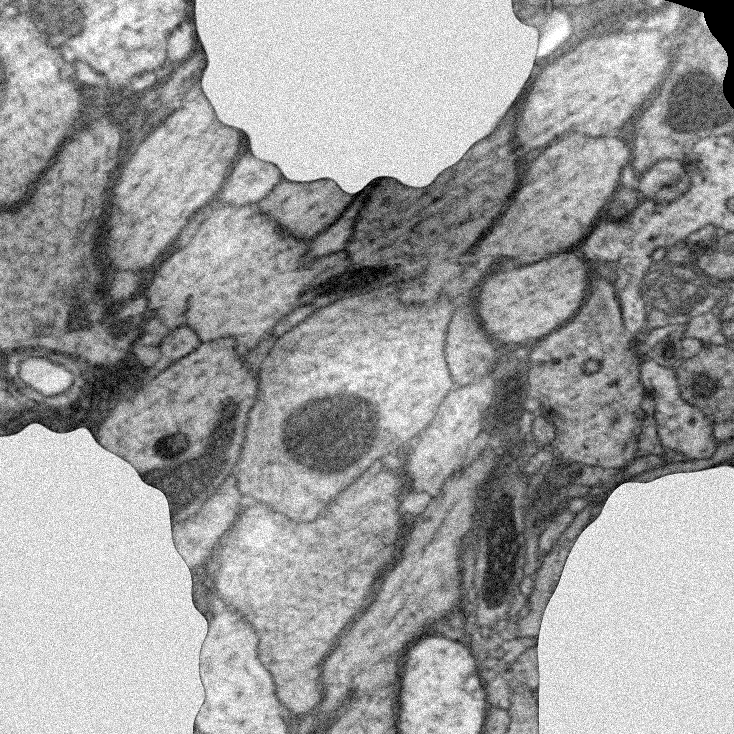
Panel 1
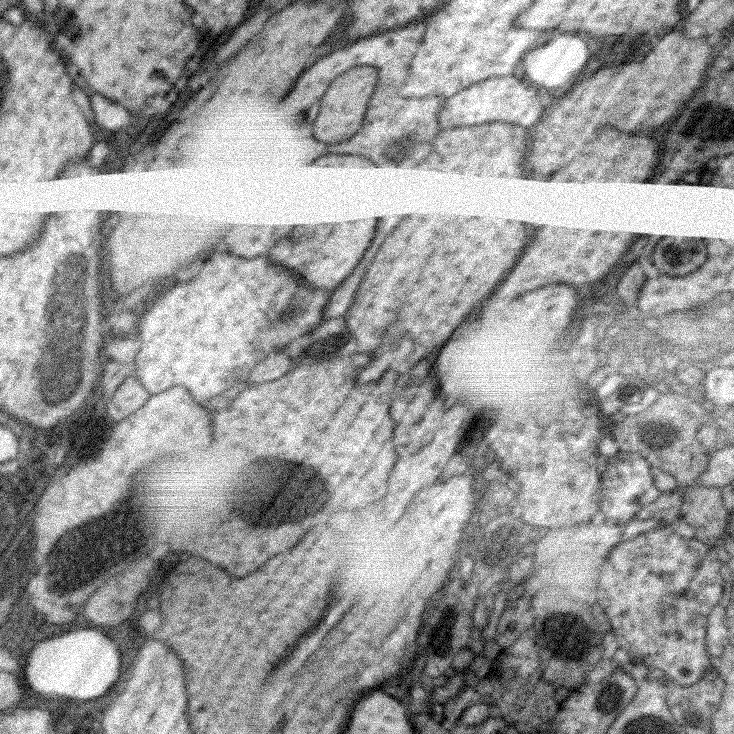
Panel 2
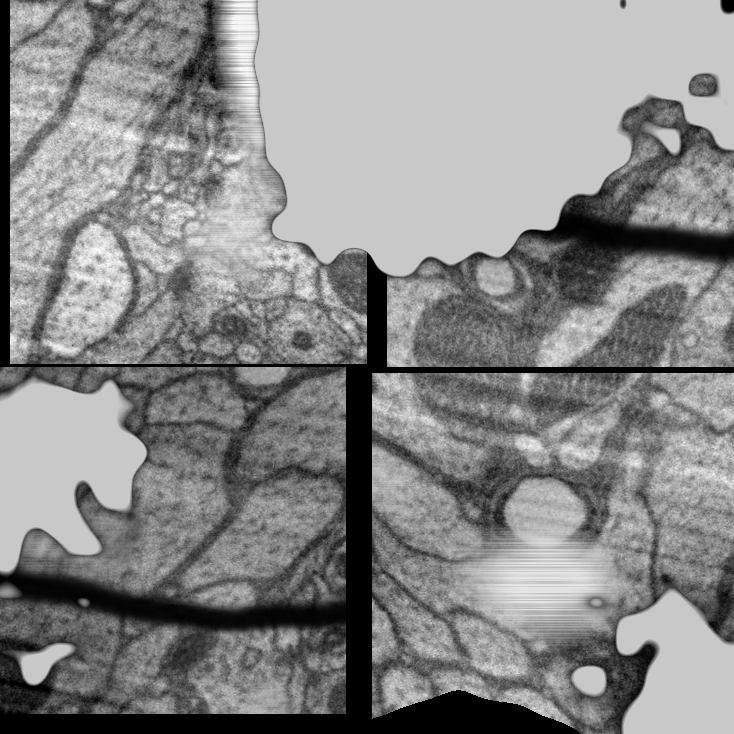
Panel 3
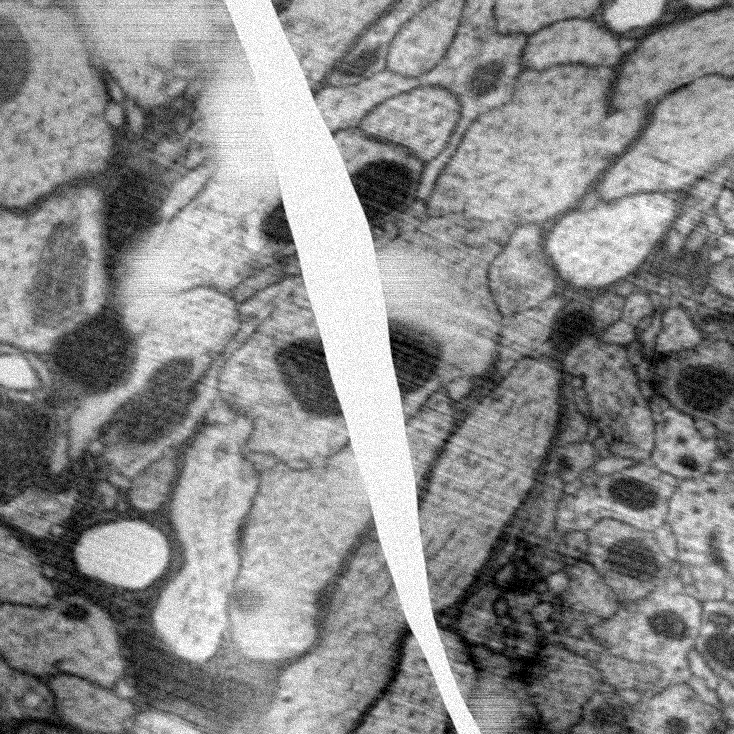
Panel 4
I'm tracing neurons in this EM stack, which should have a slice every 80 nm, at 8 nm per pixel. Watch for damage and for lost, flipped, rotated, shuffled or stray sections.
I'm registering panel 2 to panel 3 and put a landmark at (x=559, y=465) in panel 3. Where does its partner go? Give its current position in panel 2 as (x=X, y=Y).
(x=92, y=619)

